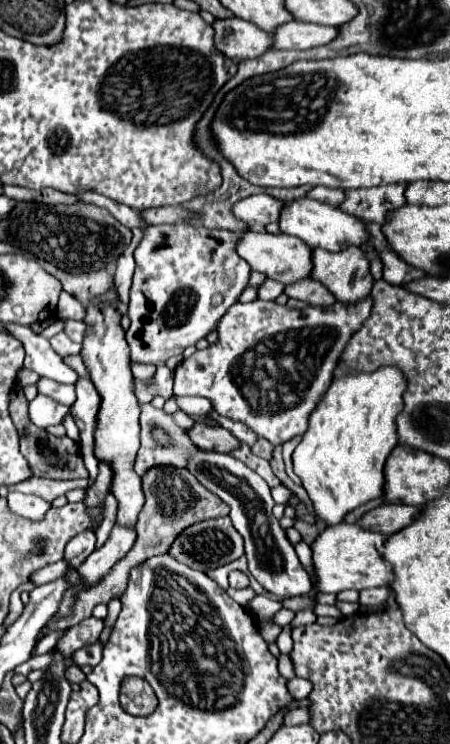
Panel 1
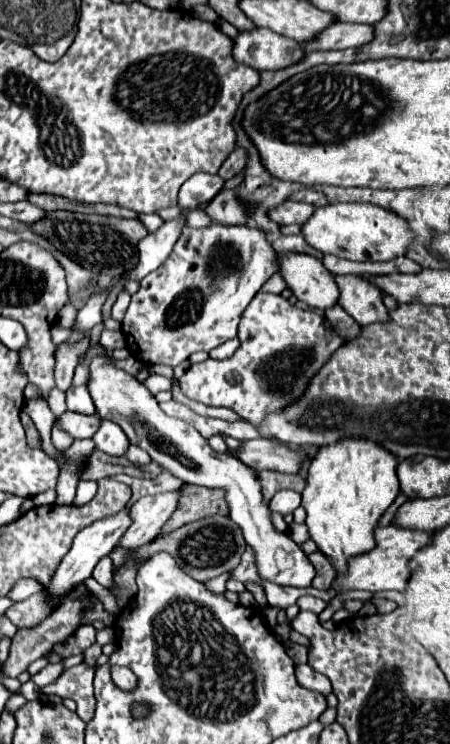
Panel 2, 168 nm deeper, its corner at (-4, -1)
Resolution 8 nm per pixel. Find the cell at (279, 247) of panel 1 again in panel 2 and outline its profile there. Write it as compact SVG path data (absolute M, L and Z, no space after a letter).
M279 255L281 275L287 281L293 295L313 309L329 309L339 299L335 277L325 271L319 259L311 255Z

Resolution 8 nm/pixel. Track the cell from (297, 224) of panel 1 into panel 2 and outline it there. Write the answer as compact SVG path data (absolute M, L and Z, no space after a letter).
M333 203L319 207L303 225L305 241L323 255L337 255L349 261L391 261L407 255L415 233L405 217L373 203Z

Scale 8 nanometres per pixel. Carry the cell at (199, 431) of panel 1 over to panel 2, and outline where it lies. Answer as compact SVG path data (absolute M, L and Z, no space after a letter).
M251 439L251 441L243 441L239 457L247 467L257 471L271 469L279 473L297 475L301 471L305 453L267 439Z

